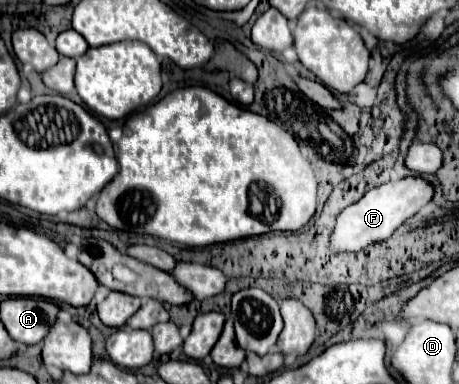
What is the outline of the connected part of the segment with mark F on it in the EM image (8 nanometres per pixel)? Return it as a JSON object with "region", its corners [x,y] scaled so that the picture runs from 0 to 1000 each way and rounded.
{"region":[[[887,458],[874,469],[852,469],[834,484],[821,484],[813,495],[804,495],[782,526],[756,536],[739,568],[734,568],[734,589],[730,604],[721,615],[721,641],[725,651],[739,656],[778,656],[791,651],[795,641],[813,635],[813,630],[830,630],[852,620],[852,609],[895,563],[904,563],[948,505],[943,479],[935,479],[922,464],[904,464],[904,458]]]}

